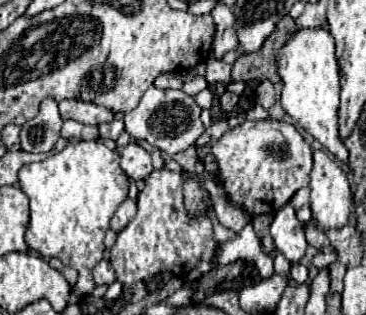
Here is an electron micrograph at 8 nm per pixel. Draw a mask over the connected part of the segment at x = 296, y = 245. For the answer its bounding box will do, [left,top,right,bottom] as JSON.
[271,203,307,263]

